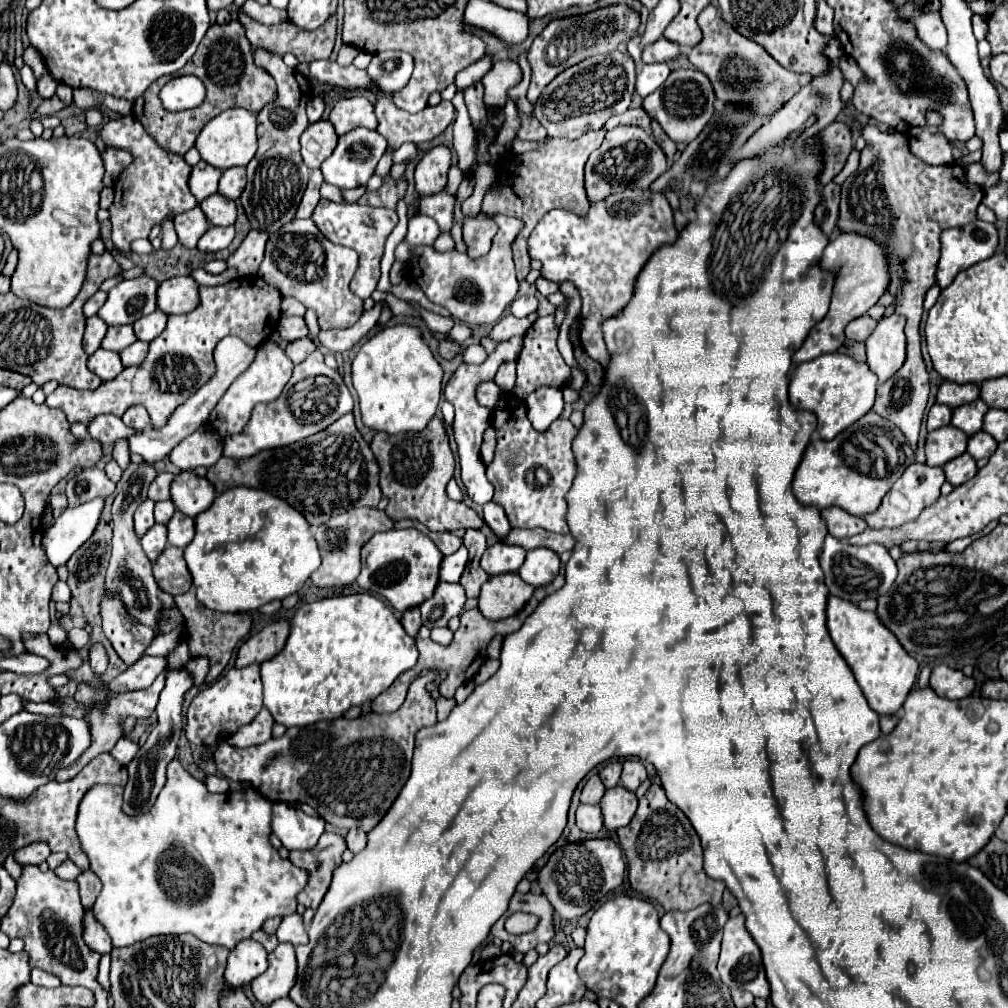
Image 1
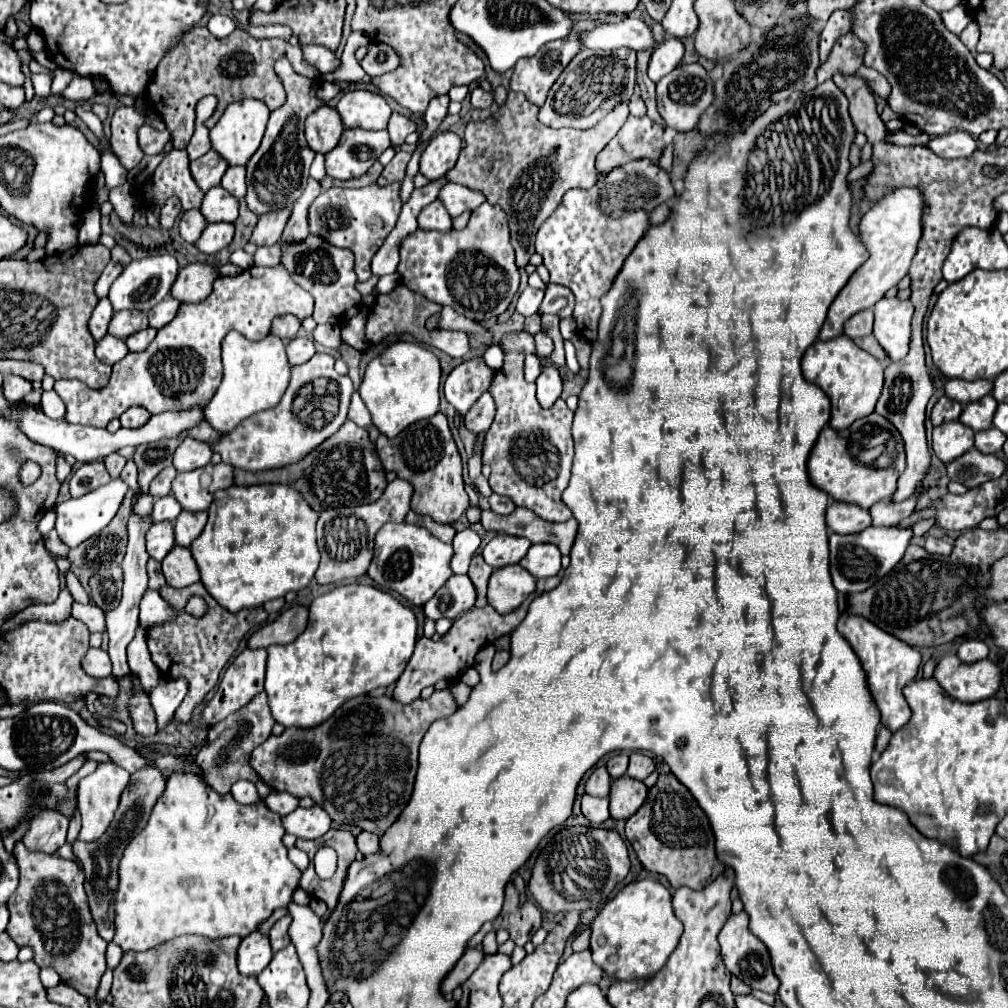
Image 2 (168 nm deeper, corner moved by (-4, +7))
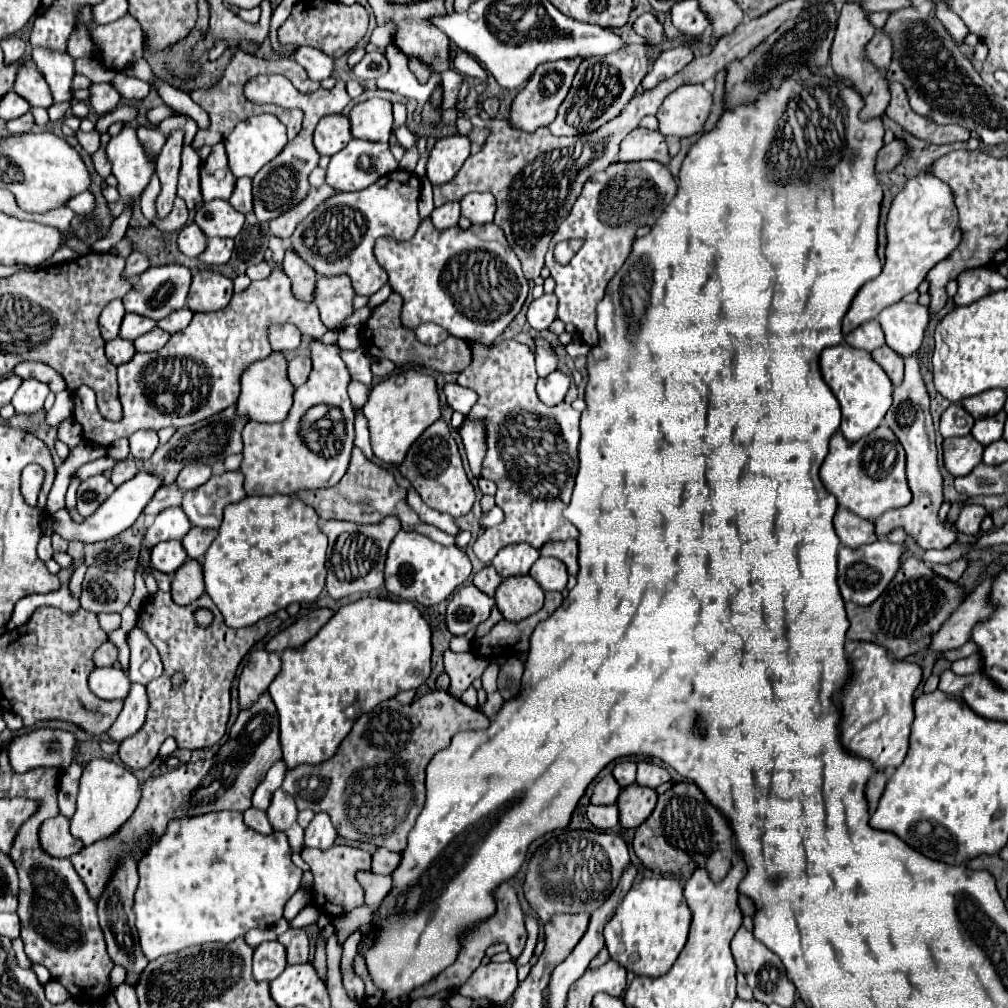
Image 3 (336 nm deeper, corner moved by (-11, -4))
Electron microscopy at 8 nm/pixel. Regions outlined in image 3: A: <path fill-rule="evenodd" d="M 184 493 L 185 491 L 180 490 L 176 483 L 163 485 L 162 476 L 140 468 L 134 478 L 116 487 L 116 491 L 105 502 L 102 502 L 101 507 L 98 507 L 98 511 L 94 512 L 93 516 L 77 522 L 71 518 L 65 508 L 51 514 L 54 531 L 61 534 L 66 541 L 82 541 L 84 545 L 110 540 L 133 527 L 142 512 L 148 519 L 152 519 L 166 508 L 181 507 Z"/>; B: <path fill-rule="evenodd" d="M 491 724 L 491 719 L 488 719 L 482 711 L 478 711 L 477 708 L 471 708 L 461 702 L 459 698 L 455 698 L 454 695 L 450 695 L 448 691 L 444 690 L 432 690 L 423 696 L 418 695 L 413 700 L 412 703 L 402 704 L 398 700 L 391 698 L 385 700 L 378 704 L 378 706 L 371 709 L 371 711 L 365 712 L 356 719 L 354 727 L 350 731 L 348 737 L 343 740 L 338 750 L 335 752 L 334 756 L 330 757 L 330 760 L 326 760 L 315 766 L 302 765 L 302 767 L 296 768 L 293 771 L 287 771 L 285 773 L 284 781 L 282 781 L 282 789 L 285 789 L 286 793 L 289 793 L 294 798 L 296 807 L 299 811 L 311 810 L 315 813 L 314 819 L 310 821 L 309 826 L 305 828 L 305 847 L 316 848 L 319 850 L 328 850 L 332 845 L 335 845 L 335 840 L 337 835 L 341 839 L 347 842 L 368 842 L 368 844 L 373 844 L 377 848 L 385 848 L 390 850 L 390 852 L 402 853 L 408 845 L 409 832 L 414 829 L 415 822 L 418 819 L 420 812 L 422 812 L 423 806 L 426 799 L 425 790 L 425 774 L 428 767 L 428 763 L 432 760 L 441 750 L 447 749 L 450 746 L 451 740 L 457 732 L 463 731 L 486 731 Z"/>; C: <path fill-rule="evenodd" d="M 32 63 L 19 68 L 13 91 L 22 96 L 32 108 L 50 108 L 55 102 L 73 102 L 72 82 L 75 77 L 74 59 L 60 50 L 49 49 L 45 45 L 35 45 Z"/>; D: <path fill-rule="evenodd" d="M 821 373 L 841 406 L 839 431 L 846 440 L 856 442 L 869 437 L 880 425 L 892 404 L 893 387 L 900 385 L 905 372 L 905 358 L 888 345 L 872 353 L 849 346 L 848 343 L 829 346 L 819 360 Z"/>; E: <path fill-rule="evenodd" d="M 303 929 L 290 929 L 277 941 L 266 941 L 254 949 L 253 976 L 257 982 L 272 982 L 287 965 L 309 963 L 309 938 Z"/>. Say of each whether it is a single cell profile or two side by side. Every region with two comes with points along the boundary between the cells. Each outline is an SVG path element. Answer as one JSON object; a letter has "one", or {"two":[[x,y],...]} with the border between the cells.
{"A":{"two":[[163,485],[153,494],[146,504],[144,511]]},"B":{"two":[[315,813],[324,811],[329,816],[337,834]]},"C":{"two":[[33,63],[43,75],[54,102]]},"D":{"two":[[871,353],[871,357],[885,372],[893,386]]},"E":{"two":[[278,939],[285,948],[287,964]]}}

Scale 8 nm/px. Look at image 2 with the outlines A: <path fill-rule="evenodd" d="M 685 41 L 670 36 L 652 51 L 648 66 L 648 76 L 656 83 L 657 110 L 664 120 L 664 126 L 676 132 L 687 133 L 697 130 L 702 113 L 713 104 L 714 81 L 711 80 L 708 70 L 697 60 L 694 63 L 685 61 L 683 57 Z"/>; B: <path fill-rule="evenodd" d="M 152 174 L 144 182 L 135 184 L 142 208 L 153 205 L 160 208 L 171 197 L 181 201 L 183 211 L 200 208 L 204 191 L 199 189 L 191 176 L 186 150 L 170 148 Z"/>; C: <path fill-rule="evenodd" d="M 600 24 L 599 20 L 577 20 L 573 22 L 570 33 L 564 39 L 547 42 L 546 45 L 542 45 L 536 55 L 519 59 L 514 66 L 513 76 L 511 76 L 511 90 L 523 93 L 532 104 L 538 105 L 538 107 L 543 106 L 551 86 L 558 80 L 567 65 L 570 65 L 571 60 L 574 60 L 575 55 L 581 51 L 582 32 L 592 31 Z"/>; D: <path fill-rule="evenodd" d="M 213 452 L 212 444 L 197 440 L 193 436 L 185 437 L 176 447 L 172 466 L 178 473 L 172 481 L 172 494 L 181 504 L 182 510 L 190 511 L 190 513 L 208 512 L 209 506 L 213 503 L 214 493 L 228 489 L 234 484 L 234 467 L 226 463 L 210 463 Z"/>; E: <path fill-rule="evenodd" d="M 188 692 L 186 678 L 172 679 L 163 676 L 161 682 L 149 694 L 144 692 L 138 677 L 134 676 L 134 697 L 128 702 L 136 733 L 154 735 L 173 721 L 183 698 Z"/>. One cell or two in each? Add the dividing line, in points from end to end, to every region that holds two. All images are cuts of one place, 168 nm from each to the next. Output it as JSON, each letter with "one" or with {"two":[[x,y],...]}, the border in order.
{"A":{"two":[[684,61],[665,74],[657,83]]},"B":"one","C":"one","D":{"two":[[209,461],[203,466],[178,472]]},"E":{"two":[[148,694],[153,712],[157,729]]}}

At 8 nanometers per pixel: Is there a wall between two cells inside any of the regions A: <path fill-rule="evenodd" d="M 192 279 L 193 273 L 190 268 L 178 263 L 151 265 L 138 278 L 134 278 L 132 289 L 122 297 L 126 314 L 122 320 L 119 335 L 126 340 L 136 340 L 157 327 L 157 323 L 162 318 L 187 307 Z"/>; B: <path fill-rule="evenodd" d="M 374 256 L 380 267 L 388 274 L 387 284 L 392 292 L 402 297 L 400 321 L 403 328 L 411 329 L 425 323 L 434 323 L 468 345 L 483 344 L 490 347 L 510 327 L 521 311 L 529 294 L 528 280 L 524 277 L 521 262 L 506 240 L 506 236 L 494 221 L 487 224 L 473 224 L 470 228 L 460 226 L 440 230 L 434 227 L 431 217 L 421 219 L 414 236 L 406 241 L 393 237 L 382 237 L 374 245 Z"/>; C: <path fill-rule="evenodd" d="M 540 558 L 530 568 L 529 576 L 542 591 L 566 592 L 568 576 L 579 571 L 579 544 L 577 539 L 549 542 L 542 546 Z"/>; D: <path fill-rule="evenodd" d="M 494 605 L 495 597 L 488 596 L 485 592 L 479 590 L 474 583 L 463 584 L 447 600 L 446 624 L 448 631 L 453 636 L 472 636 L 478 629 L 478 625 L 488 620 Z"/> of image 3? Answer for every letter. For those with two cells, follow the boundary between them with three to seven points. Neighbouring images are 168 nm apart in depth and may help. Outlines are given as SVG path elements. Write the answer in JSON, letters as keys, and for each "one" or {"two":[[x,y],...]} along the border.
{"A":{"two":[[126,313],[128,311],[139,313],[150,317],[156,323]]},"B":"one","C":{"two":[[540,556],[556,557],[565,566],[568,575]]},"D":"one"}

